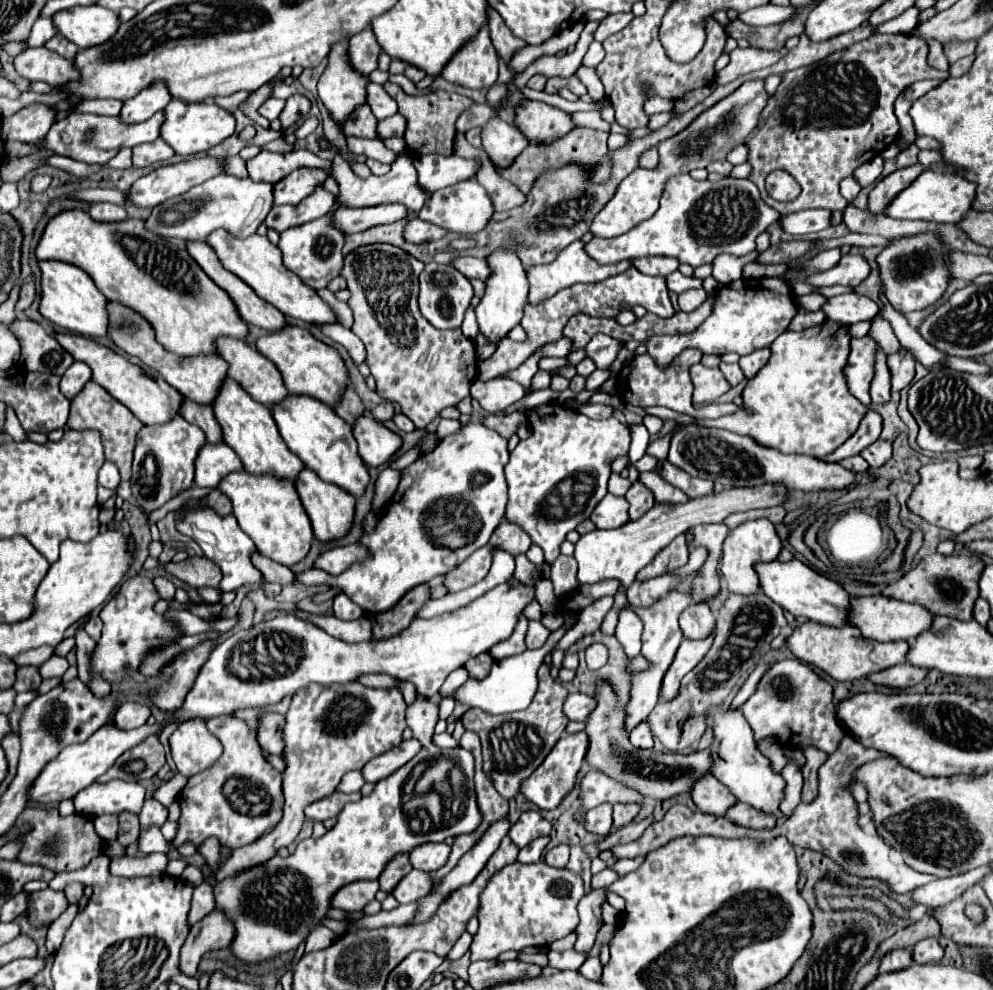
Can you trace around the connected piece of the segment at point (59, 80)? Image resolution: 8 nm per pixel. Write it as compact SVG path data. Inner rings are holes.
M28 48L20 56L14 58L14 66L20 76L36 82L48 82L50 86L64 86L72 80L80 78L80 72L76 72L76 66L72 60L62 58L56 52L50 52L48 48Z

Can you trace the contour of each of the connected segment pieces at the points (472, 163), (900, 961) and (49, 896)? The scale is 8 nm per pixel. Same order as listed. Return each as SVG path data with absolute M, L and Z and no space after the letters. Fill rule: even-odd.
M418 156L414 158L420 186L428 192L470 180L480 170L478 160L466 160L460 156Z
M894 950L882 958L880 972L898 972L898 970L904 970L908 966L912 966L910 950Z
M40 890L32 894L32 908L28 910L30 922L34 924L52 924L68 908L68 898L62 890Z

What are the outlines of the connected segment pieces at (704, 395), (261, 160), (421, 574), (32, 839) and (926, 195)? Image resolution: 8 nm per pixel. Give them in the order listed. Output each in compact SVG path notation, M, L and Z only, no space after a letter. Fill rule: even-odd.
M696 364L690 368L690 376L692 376L692 384L694 384L692 402L696 406L700 406L704 402L714 402L730 390L730 384L726 382L720 368L706 368L702 364Z
M260 150L260 154L246 160L246 164L248 164L248 174L254 182L276 184L300 166L324 166L326 170L330 170L332 162L318 158L316 154L312 154L308 150L292 150L292 152L284 152L284 154Z
M468 422L456 434L442 438L434 450L422 452L412 466L402 470L398 488L376 528L370 534L364 532L360 538L360 544L368 552L364 560L352 564L340 576L310 568L300 572L298 580L310 586L340 586L352 602L370 614L390 610L408 590L450 572L490 540L504 516L508 500L504 478L508 456L506 438L484 424ZM436 520L464 520L464 536L472 536L472 544L456 550L432 544L430 540L446 538L436 534Z
M26 808L20 818L16 820L16 826L22 822L32 822L34 830L18 840L24 842L24 848L18 856L24 864L38 864L44 868L50 868L52 872L62 870L78 870L84 868L92 858L100 856L104 850L102 838L96 834L92 820L72 814L72 816L60 816L58 810L42 810L42 808Z
M924 170L906 190L902 190L892 200L892 204L884 210L884 214L890 218L900 218L900 220L930 220L930 222L958 224L964 218L964 212L972 210L974 196L976 196L974 182L952 172Z

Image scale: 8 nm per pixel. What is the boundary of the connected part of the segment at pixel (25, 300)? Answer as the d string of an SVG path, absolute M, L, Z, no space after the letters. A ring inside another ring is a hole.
M34 282L22 284L22 286L20 286L20 298L18 298L18 302L16 302L16 312L26 310L26 308L34 302L34 298L36 298L36 286L34 286Z

